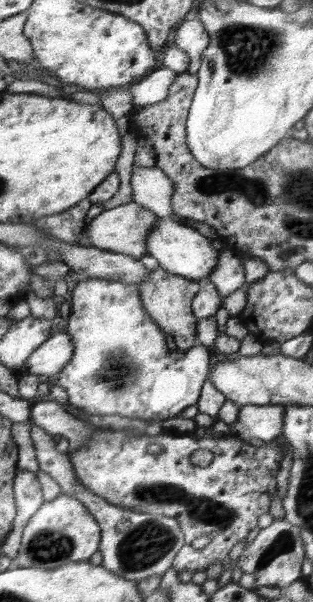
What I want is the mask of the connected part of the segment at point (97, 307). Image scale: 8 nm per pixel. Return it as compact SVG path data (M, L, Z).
M86 278L85 281L80 281L76 284L76 287L72 290L71 297L71 313L65 331L69 334L70 340L72 341L73 353L72 358L70 358L58 374L58 386L66 390L69 404L86 412L92 420L104 423L105 420L113 414L117 414L118 418L126 416L126 418L139 418L147 421L160 422L178 416L184 408L188 408L188 406L192 406L192 404L198 402L200 392L202 392L202 386L204 386L209 376L212 354L204 345L195 344L186 352L180 353L180 356L178 356L176 360L166 362L166 356L168 356L168 354L166 354L166 338L164 338L164 332L160 332L160 328L158 328L158 324L154 322L152 315L145 310L144 301L141 298L140 286L138 286L138 284L113 281L112 279Z

